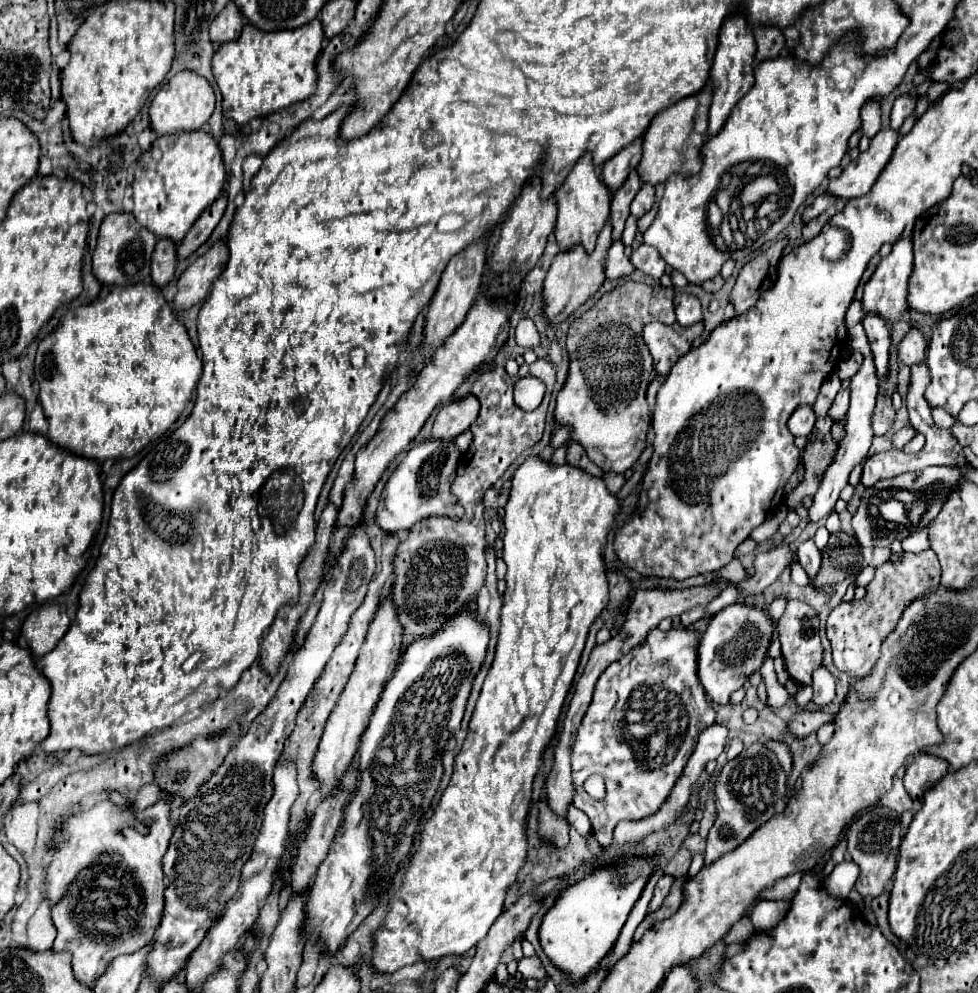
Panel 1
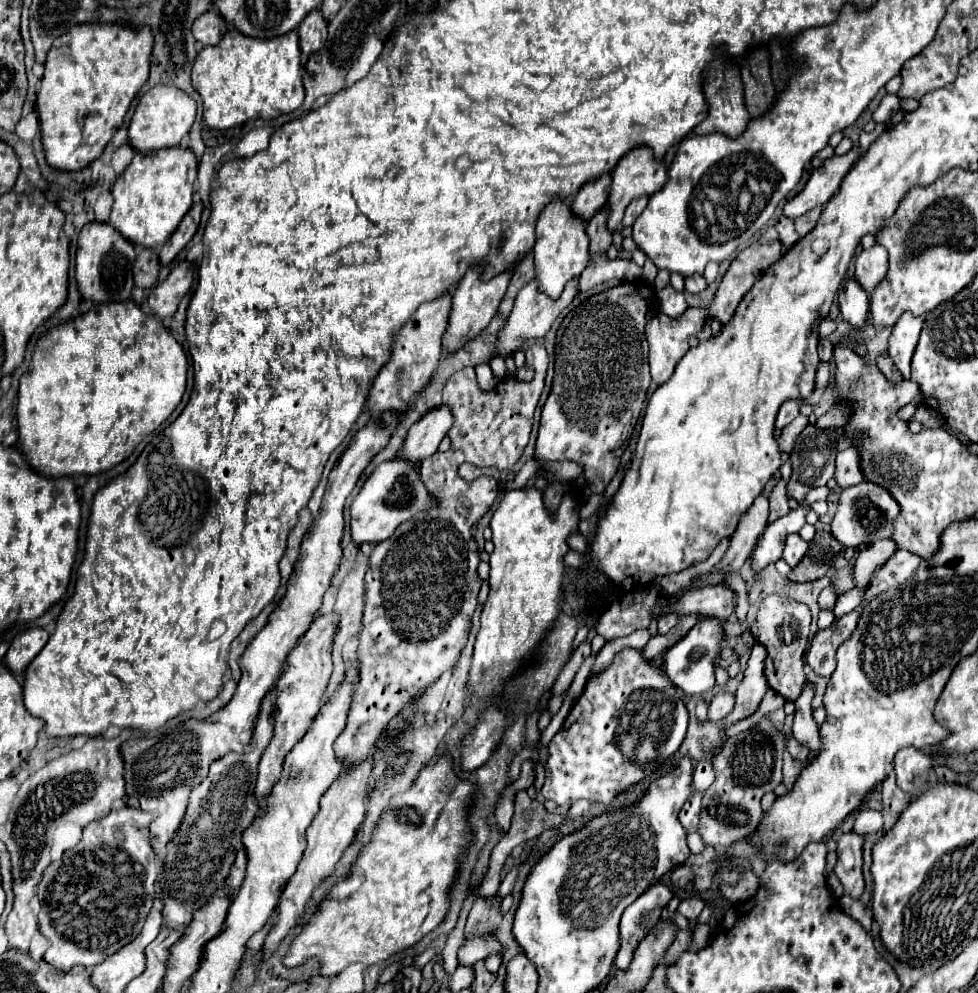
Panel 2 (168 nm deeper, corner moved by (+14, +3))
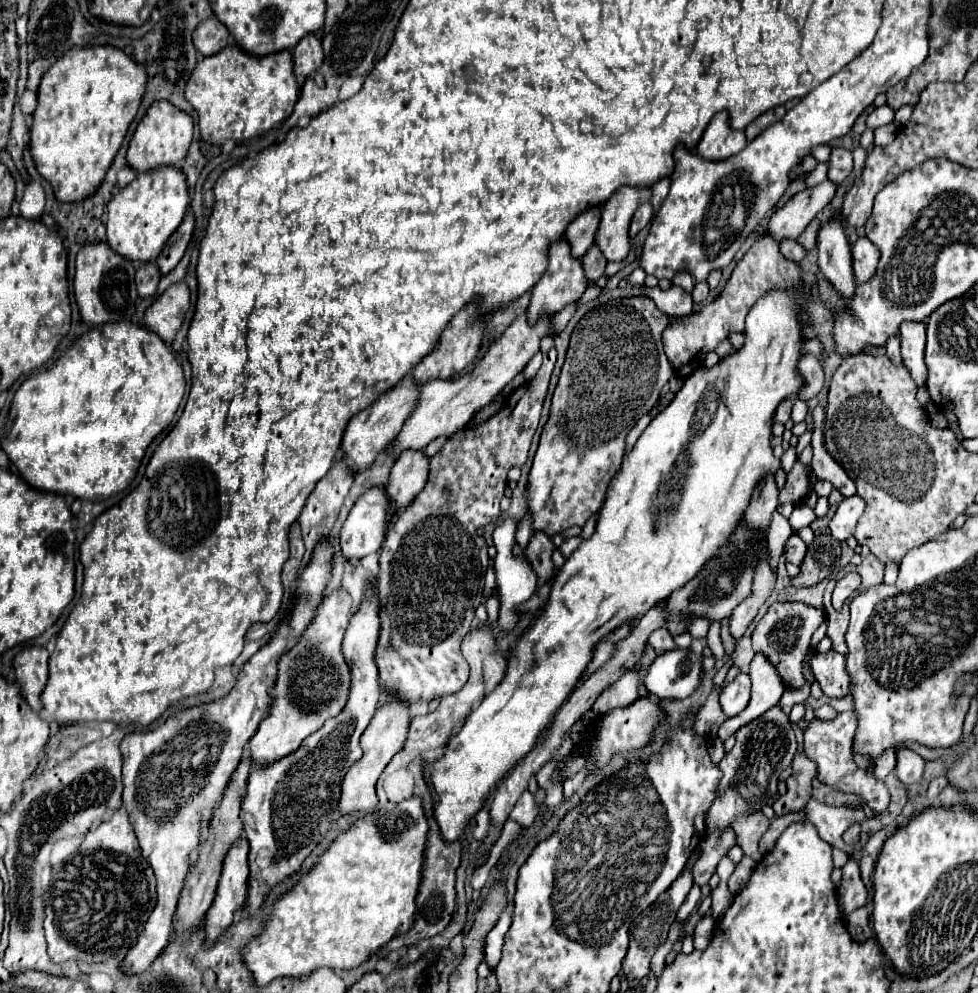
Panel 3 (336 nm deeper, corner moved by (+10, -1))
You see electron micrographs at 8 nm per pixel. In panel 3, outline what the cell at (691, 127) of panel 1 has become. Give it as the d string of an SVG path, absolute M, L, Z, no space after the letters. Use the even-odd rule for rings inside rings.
M620 187L610 201L604 203L602 221L596 233L596 243L600 245L608 261L622 261L630 249L628 227L632 213L646 201L650 201L650 187Z

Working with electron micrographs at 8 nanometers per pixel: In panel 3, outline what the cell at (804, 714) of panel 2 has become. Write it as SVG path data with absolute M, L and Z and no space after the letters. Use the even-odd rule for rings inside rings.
M853 710L841 712L831 721L814 717L804 731L804 753L808 759L812 759L818 765L818 777L824 783L836 785L844 793L858 793L874 809L874 813L882 813L890 803L888 789L872 773L860 771L858 765L854 763L852 759L854 733L856 733L856 713Z

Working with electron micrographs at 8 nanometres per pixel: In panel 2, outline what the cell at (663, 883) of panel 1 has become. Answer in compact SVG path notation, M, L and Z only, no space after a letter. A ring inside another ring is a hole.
M656 883L624 911L620 921L622 947L616 955L616 969L626 971L630 967L636 947L648 935L648 931L656 927L656 923L660 921L662 909L668 905L672 897L674 897L672 887L664 883Z

